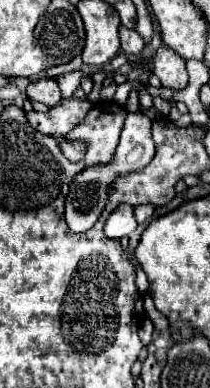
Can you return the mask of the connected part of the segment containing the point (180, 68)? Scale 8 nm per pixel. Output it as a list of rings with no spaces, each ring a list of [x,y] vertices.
[[[160,47],[154,55],[154,75],[160,79],[164,87],[180,91],[188,85],[186,61],[178,57],[176,51],[170,47]]]

